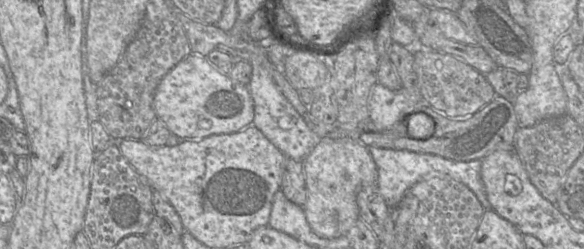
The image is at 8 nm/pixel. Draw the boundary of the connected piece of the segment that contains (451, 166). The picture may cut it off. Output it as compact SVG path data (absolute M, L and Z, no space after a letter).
M367 147L373 158L377 171L377 186L391 209L396 209L406 191L414 184L434 177L451 178L465 184L478 198L485 209L491 209L483 181L481 179L481 159L471 161L456 161L435 154L418 153L408 150L396 150L379 147Z

